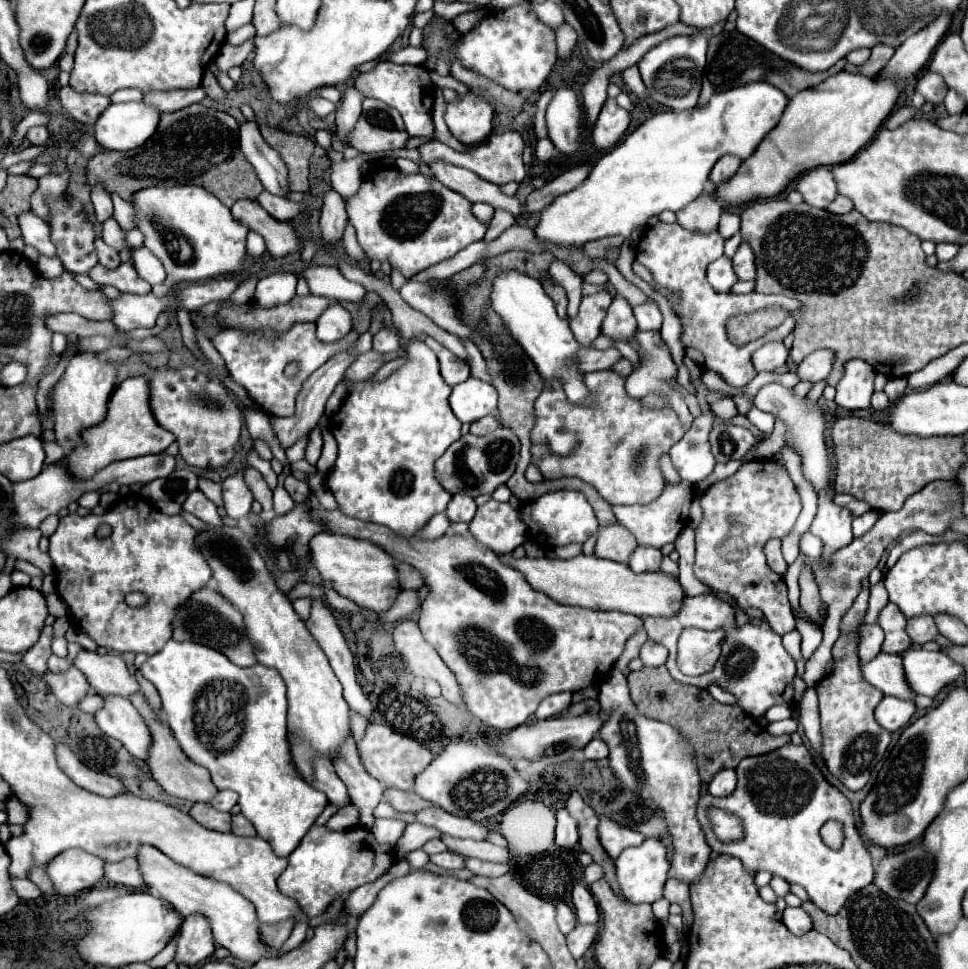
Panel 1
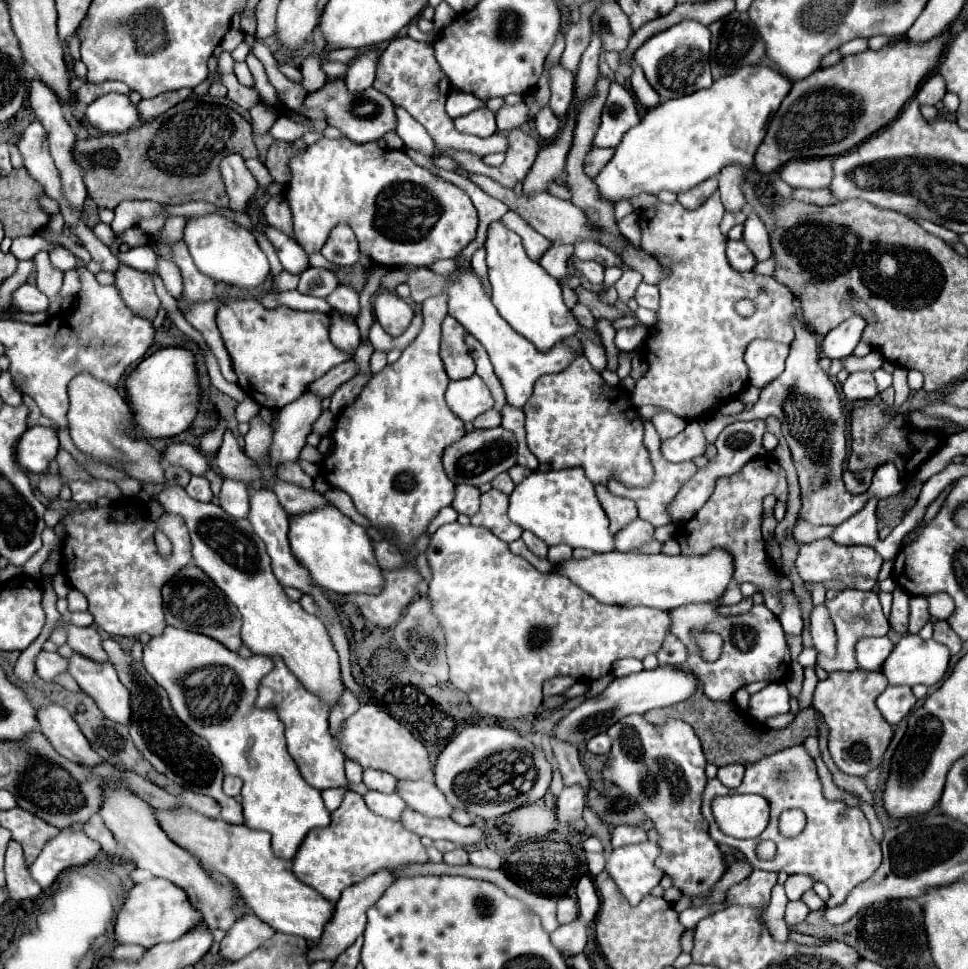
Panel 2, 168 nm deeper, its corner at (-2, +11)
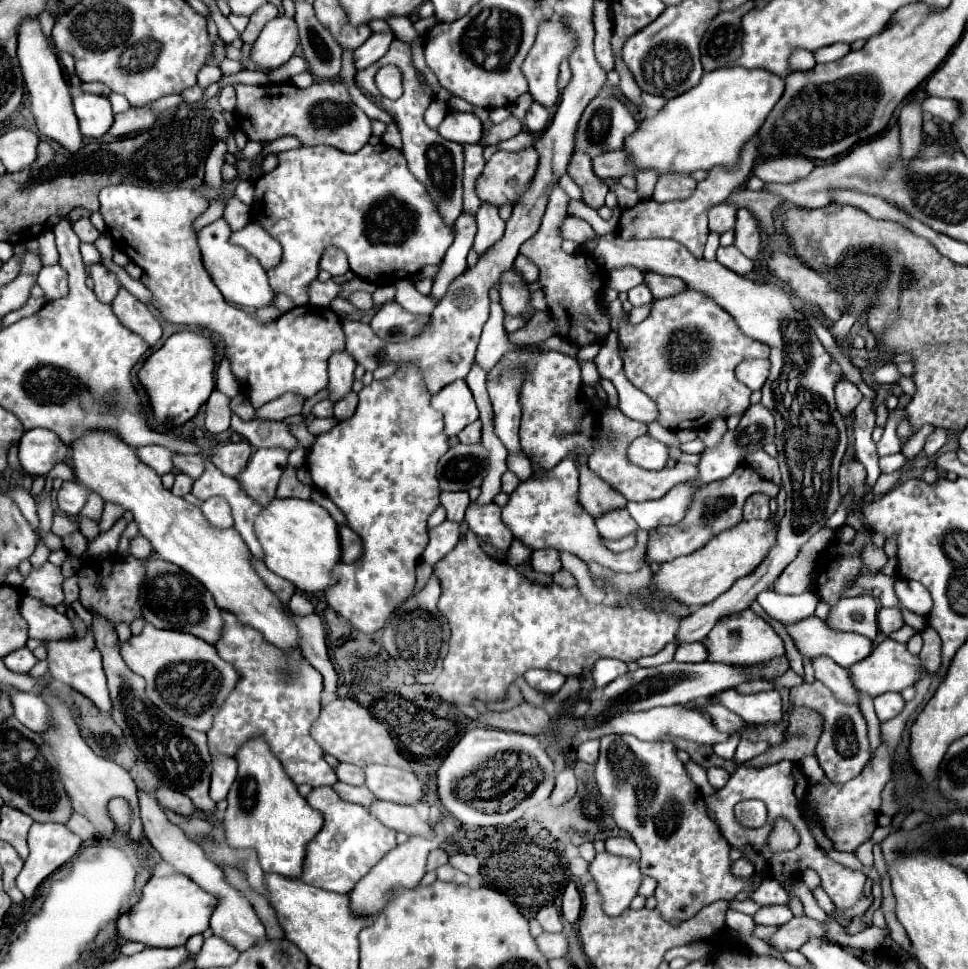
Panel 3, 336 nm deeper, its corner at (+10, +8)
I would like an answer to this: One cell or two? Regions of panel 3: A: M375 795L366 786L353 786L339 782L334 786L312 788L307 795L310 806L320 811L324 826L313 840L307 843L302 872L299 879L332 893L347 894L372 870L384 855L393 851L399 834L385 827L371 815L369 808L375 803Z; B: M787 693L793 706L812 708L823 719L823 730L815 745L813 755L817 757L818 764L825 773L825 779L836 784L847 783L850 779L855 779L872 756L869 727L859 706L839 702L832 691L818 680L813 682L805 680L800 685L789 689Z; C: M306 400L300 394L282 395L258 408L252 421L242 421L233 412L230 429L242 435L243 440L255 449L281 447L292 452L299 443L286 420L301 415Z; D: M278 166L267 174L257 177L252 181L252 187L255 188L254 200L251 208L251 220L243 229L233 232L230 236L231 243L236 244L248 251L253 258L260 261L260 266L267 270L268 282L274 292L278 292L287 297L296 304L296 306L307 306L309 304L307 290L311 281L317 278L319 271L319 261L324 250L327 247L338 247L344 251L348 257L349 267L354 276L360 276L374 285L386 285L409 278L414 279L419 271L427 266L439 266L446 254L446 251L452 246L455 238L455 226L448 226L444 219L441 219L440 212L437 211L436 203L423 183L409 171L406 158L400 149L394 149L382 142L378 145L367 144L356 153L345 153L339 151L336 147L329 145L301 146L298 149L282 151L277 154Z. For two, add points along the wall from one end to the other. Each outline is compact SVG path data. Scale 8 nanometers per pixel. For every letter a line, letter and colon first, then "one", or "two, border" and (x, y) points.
A: two, border (333, 786), (333, 790), (342, 798), (349, 802), (360, 804), (368, 810)
B: one
C: two, border (255, 418), (283, 419), (285, 421)
D: two, border (251, 220), (256, 221), (274, 238), (279, 243), (282, 251), (280, 261), (267, 270)

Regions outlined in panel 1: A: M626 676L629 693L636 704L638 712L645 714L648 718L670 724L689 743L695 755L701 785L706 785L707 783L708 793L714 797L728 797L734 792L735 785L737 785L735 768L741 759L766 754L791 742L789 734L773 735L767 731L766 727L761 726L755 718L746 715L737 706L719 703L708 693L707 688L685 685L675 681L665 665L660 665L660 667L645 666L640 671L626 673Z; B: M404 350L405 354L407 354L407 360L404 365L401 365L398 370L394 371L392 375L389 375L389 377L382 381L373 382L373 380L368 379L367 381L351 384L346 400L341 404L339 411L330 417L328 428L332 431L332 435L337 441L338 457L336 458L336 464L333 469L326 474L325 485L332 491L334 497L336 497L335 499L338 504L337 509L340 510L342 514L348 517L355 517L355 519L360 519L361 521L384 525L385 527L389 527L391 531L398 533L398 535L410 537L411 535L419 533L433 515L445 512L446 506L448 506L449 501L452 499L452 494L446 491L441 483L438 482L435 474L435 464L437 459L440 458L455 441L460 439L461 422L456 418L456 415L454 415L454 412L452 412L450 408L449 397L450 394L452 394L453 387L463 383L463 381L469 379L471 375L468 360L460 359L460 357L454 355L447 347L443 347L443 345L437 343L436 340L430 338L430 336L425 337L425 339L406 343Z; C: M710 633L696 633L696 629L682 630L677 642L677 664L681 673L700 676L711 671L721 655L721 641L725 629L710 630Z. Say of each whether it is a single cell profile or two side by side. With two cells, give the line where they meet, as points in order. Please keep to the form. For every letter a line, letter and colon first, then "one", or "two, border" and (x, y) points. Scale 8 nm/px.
A: two, border (734, 769), (722, 768), (708, 784)
B: two, border (423, 339), (422, 341), (434, 353), (437, 359), (441, 377), (452, 388)
C: one

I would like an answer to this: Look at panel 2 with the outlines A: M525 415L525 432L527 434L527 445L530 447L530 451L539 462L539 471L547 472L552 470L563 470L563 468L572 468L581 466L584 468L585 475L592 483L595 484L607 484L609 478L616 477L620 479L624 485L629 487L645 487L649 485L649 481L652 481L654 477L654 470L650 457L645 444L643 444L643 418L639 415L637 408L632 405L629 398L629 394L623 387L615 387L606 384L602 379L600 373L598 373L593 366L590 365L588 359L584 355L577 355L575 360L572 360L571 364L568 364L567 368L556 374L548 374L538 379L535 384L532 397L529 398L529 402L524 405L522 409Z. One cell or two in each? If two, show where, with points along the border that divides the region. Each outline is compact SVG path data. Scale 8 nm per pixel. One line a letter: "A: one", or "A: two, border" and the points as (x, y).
A: one

